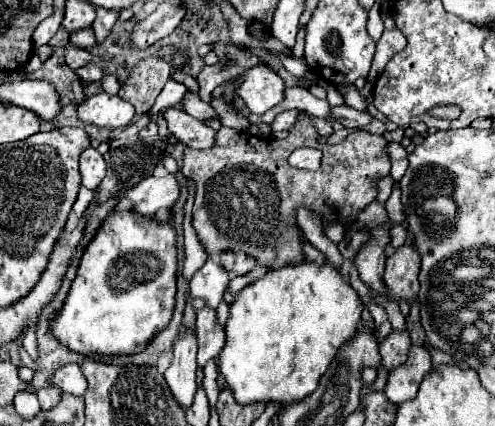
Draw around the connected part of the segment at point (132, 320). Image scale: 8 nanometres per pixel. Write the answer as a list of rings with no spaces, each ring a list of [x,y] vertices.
[[[167,174],[163,178],[143,178],[141,184],[121,190],[119,196],[125,196],[133,202],[133,210],[113,210],[103,224],[97,228],[95,236],[83,250],[77,276],[69,288],[67,300],[61,308],[61,314],[53,318],[53,334],[57,340],[65,344],[69,350],[79,354],[137,354],[145,350],[147,342],[155,338],[171,320],[173,306],[175,306],[175,290],[177,290],[177,236],[169,222],[159,222],[153,214],[159,208],[171,208],[173,202],[179,198],[179,184],[177,180]]]

